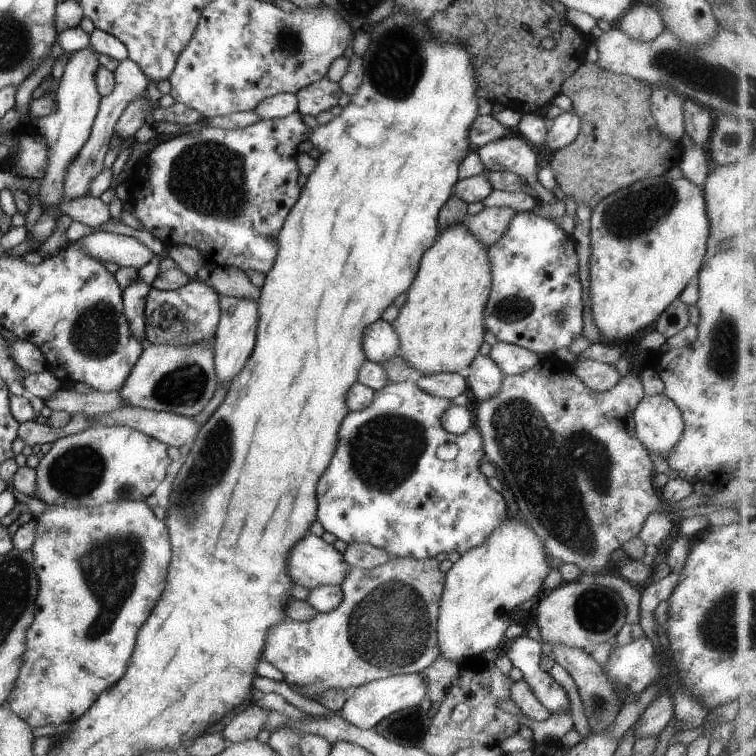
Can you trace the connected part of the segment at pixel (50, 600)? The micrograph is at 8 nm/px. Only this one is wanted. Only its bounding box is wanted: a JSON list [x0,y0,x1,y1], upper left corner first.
[5,501,170,729]

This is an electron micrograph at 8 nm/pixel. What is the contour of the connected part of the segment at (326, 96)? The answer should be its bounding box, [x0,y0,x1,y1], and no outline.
[296,77,343,117]

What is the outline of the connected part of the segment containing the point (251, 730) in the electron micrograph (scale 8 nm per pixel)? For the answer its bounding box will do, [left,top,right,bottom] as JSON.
[220,705,268,743]

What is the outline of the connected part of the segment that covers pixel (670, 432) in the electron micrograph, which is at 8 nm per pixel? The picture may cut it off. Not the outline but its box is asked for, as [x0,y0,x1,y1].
[632,394,683,459]

